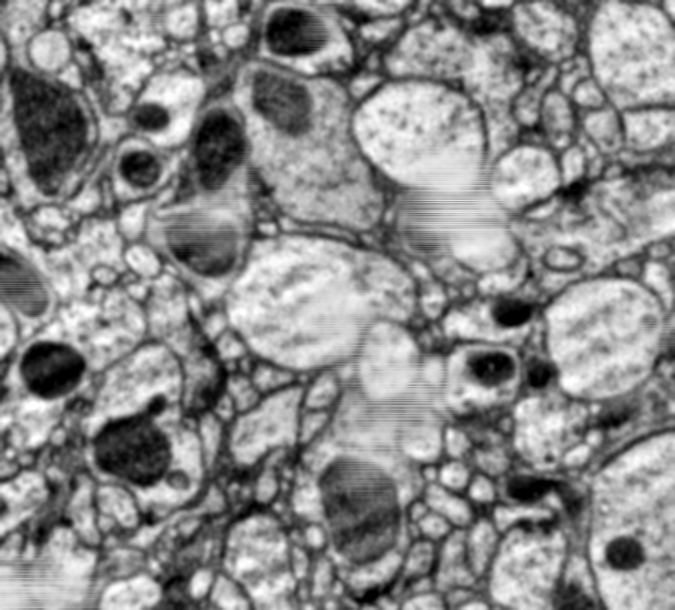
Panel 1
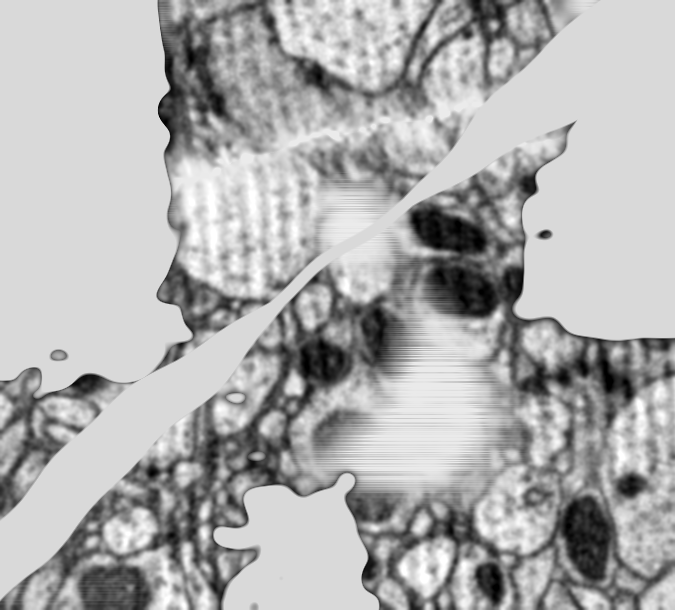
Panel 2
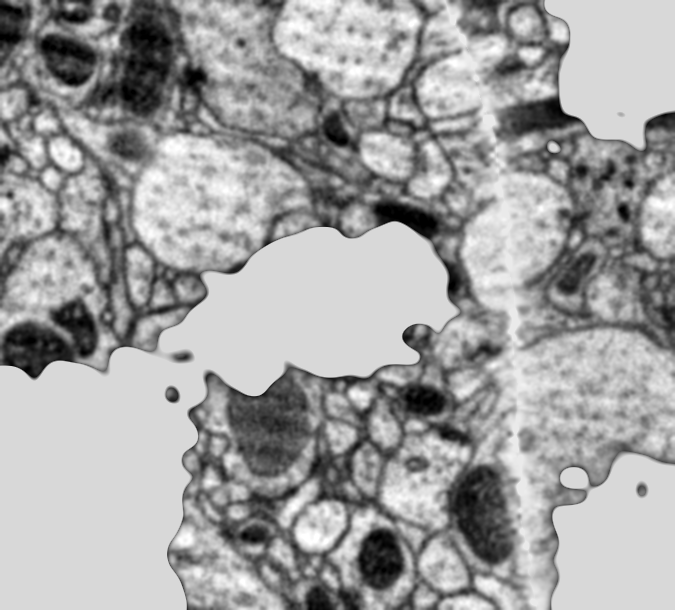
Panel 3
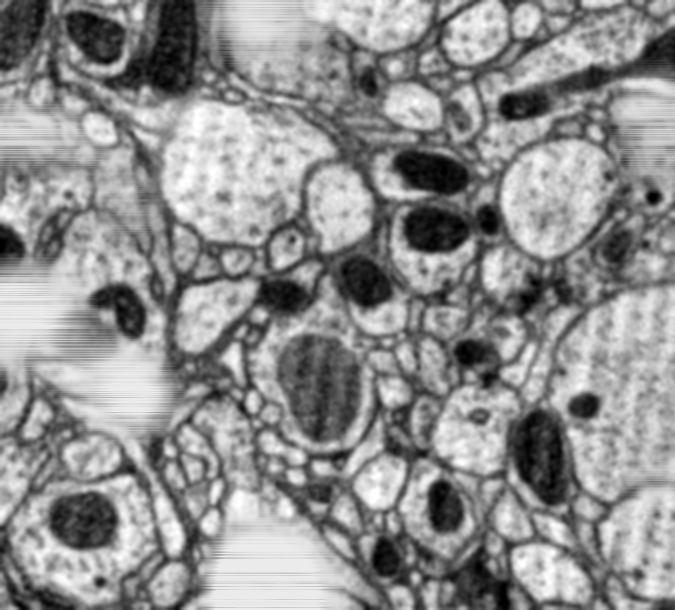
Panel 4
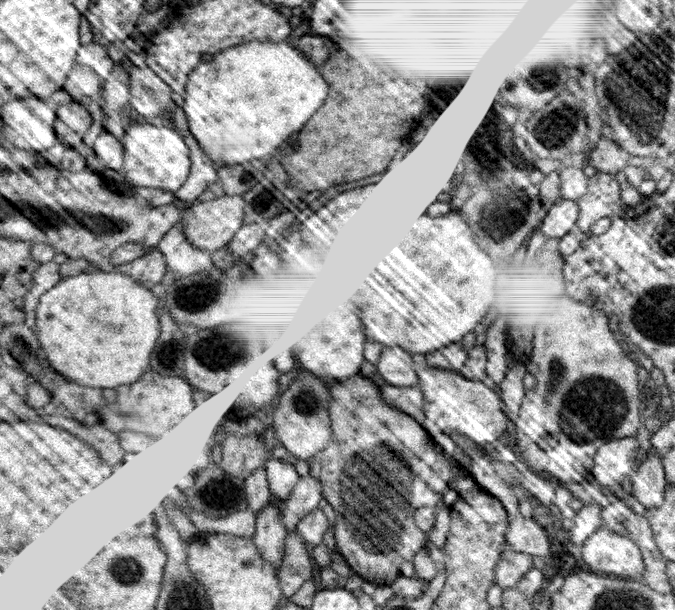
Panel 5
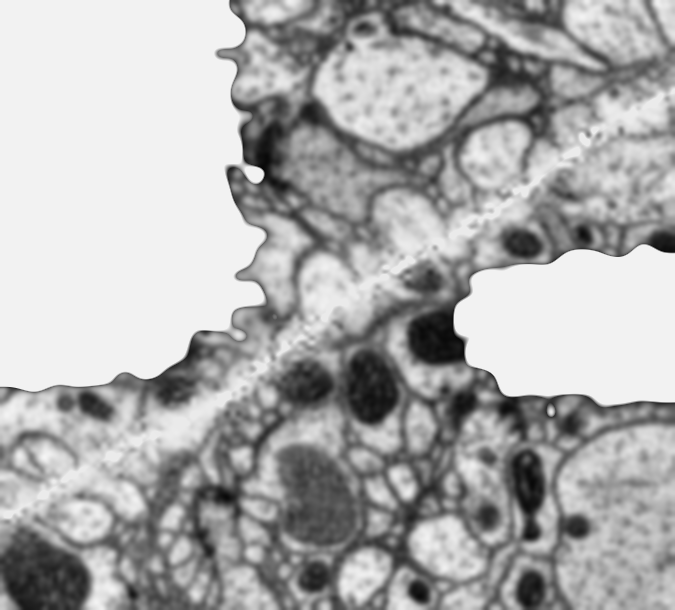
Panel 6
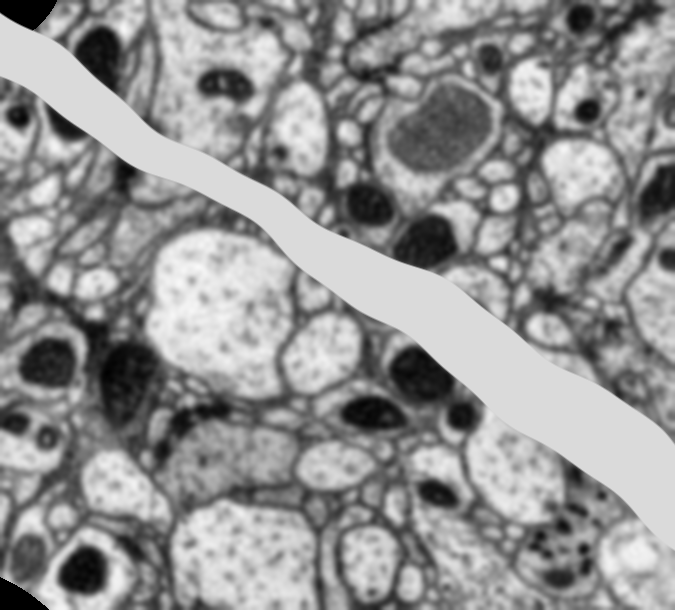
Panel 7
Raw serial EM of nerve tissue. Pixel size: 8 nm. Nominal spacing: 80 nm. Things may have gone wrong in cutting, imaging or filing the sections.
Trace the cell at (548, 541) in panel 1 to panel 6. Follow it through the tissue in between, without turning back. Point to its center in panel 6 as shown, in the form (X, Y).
(442, 546)

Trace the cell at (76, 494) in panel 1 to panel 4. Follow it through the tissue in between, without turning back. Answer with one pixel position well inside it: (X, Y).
(40, 420)

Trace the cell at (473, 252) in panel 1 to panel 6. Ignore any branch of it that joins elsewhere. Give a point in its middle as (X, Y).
(407, 218)

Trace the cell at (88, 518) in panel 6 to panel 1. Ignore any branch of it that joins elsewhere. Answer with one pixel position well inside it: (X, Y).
(126, 598)

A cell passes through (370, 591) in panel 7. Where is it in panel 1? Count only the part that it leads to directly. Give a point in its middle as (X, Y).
(527, 175)

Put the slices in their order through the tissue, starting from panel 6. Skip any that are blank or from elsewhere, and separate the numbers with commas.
6, 7, 2, 4, 3, 5, 1

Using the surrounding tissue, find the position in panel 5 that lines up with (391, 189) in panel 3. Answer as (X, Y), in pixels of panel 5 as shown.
(221, 254)

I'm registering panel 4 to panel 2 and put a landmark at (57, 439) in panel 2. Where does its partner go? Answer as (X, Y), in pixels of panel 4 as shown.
(55, 405)

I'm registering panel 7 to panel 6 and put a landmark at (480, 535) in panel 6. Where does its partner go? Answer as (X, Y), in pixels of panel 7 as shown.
(593, 202)

